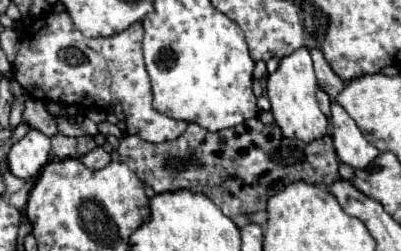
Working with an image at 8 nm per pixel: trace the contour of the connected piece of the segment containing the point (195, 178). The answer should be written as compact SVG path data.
M258 117L220 133L208 133L198 125L188 125L178 139L156 145L136 135L124 135L118 145L118 155L132 171L140 173L140 177L144 175L144 183L150 185L154 193L172 193L182 189L202 193L238 227L248 223L264 227L268 219L266 199L294 181L332 185L340 179L338 157L330 135L312 143L302 143L284 137L278 125L262 125Z

